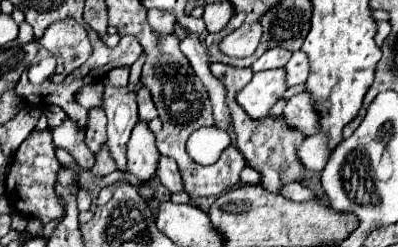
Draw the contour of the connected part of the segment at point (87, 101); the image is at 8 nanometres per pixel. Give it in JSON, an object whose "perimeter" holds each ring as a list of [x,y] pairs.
{"perimeter":[[[99,84],[83,86],[81,92],[77,94],[77,102],[81,106],[91,106],[91,108],[101,108],[101,98],[103,98],[103,88]]]}

